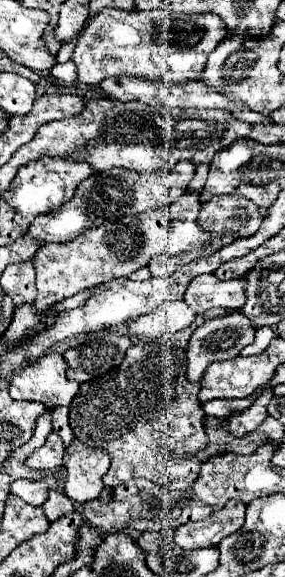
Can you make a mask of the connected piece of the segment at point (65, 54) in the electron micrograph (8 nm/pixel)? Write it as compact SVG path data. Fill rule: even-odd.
M87 20L84 23L83 29L81 30L81 32L75 38L73 38L70 42L62 45L62 47L60 48L59 52L56 55L57 63L60 63L60 62L62 63L62 62L66 62L70 60L72 53L74 51L74 48L76 46L78 37L80 36L80 34L84 31L86 27L87 27Z

